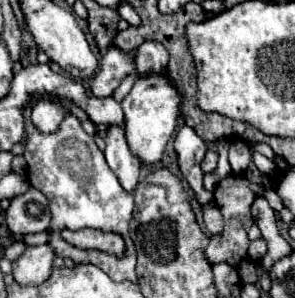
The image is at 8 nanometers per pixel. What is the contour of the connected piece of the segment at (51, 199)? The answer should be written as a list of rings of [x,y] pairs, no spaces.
[[[66,115],[62,125],[56,133],[38,133],[38,127],[32,121],[26,121],[26,139],[24,139],[24,157],[28,163],[28,183],[42,191],[48,199],[48,207],[52,211],[52,225],[50,225],[50,245],[56,249],[56,255],[62,259],[72,259],[78,263],[78,247],[70,247],[62,237],[60,231],[64,229],[82,229],[94,227],[100,231],[112,231],[122,235],[126,241],[124,257],[114,257],[108,253],[90,255],[90,261],[98,263],[100,267],[110,267],[108,275],[114,281],[138,281],[136,277],[136,251],[128,233],[128,221],[132,219],[134,209],[134,195],[124,191],[110,167],[106,165],[104,153],[96,147],[94,139],[82,129],[80,121],[74,115]]]

